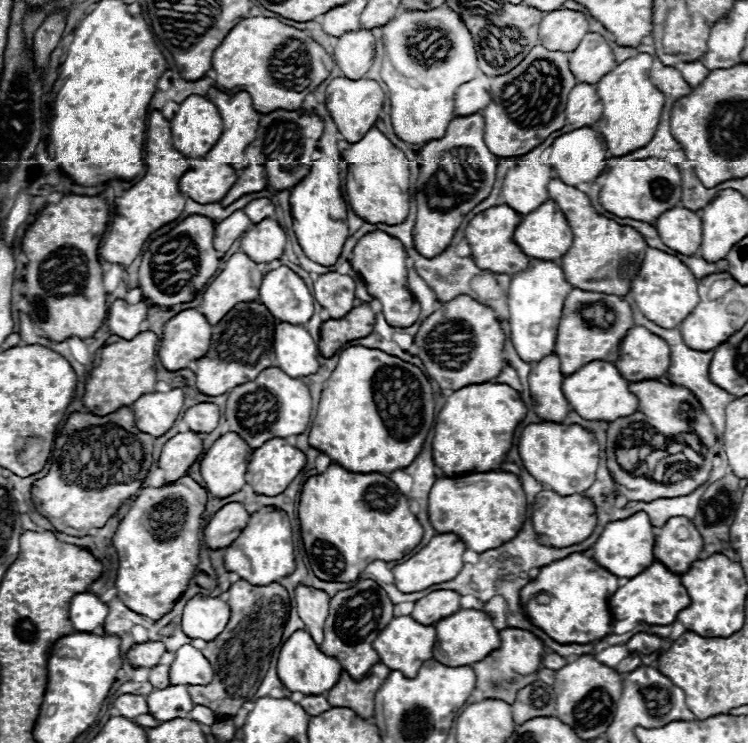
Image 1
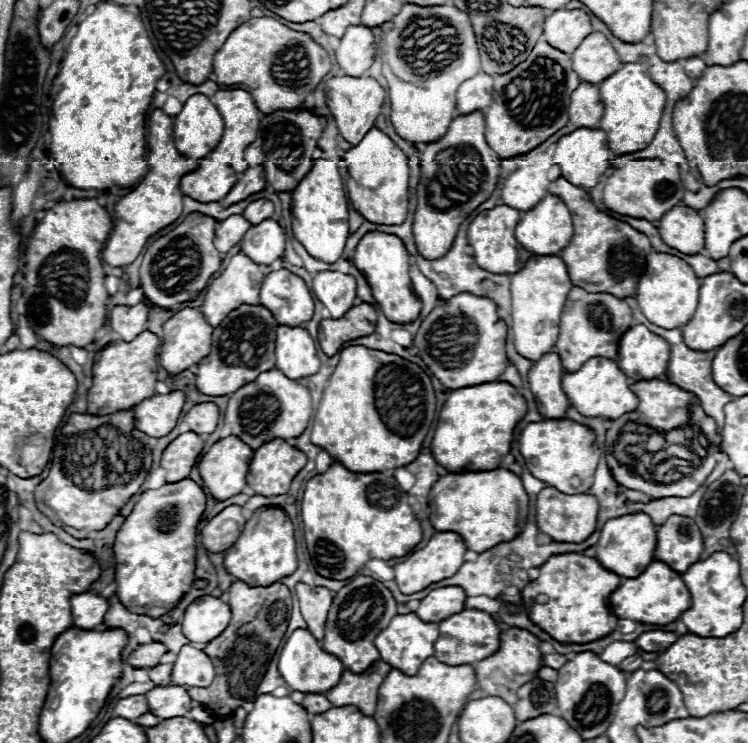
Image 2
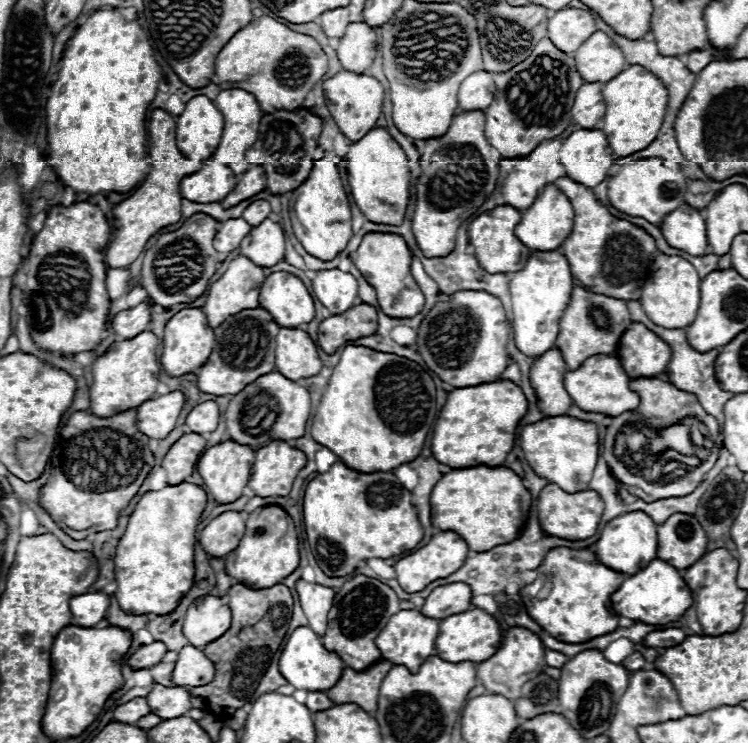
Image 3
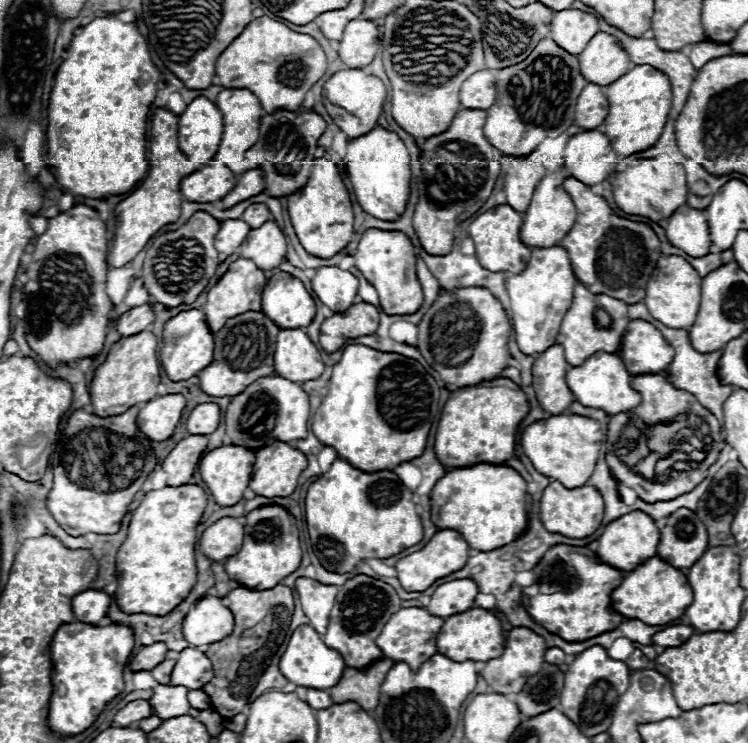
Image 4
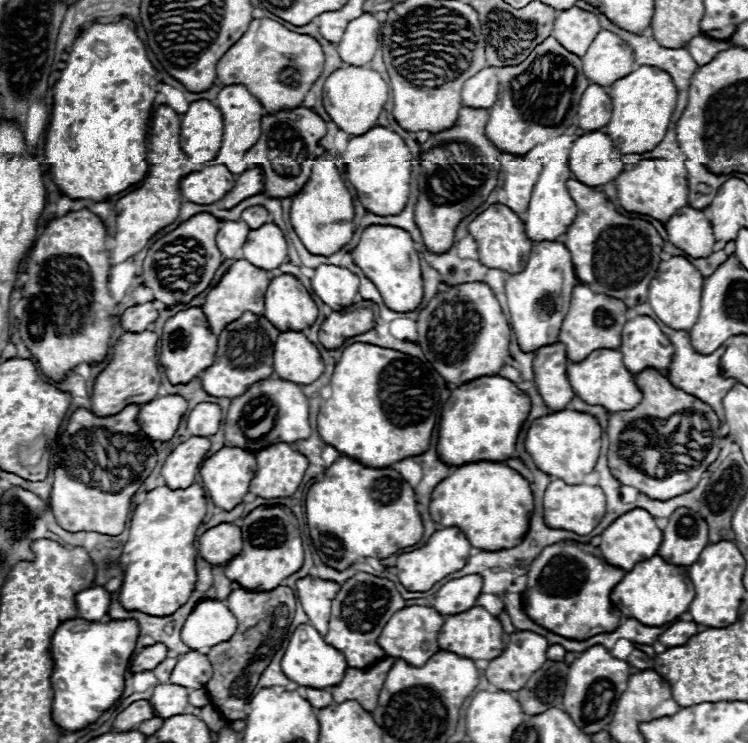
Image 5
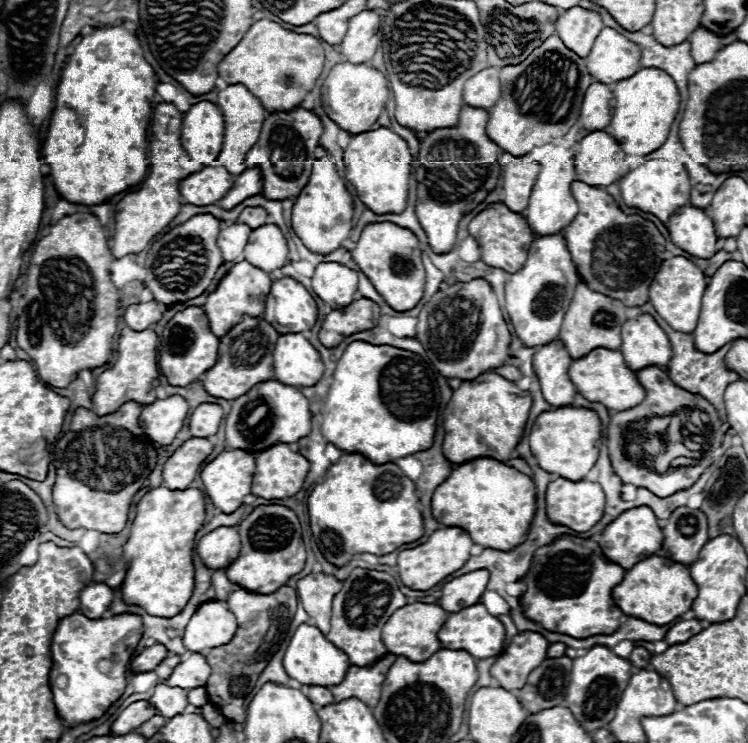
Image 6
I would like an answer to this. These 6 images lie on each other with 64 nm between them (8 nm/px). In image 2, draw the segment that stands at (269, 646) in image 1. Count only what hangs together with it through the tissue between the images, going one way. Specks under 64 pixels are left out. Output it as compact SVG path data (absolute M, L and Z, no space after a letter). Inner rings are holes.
M234 582L230 586L228 594L230 594L232 612L234 612L234 608L238 608L244 614L246 604L262 604L262 610L248 624L242 624L240 616L232 618L230 626L222 632L222 636L214 638L204 648L206 656L214 662L216 678L208 688L188 688L188 694L190 694L190 698L194 698L194 702L208 706L216 716L228 716L236 708L240 708L244 702L254 700L254 696L256 696L254 692L256 692L258 684L262 682L272 656L278 652L278 648L284 640L284 634L288 630L288 622L292 616L292 606L294 606L290 590L278 582L272 586L266 586L266 588L262 588L262 586L250 588L244 582Z

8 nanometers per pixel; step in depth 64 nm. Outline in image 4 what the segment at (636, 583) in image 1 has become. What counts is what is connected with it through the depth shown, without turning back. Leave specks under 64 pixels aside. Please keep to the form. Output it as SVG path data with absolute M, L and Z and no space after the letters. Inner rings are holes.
M658 556L646 560L644 564L628 572L622 584L612 592L612 608L618 614L622 614L624 618L638 618L640 622L650 622L650 626L662 626L680 618L690 604L692 588L686 574Z

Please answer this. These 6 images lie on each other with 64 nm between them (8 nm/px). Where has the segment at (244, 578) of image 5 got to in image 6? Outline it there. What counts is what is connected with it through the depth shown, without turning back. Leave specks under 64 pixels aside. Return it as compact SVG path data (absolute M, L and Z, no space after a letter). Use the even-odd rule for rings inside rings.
M276 504L258 506L246 520L240 522L238 532L242 550L240 556L226 568L230 582L254 594L272 594L304 568L306 550L302 542L302 526L298 516L290 508Z

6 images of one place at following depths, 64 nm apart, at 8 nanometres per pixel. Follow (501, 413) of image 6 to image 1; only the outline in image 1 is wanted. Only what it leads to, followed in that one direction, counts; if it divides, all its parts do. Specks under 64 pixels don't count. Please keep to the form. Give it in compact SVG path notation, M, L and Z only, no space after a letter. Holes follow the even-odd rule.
M470 384L446 398L442 406L432 440L432 458L446 476L464 472L490 472L498 470L512 446L512 434L520 420L526 416L526 404L520 392L508 384Z

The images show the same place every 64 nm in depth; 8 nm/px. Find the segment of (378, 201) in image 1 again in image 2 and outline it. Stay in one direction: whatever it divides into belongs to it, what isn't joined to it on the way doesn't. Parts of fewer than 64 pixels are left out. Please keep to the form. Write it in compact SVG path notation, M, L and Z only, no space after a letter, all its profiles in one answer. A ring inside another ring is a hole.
M372 128L366 132L366 136L362 138L362 142L358 142L356 146L352 146L348 152L344 152L342 160L348 166L348 174L350 178L346 178L346 190L348 190L348 198L352 202L352 206L368 220L368 222L378 222L378 224L388 224L394 226L394 222L404 222L406 214L408 214L408 158L404 156L404 152L378 128Z

